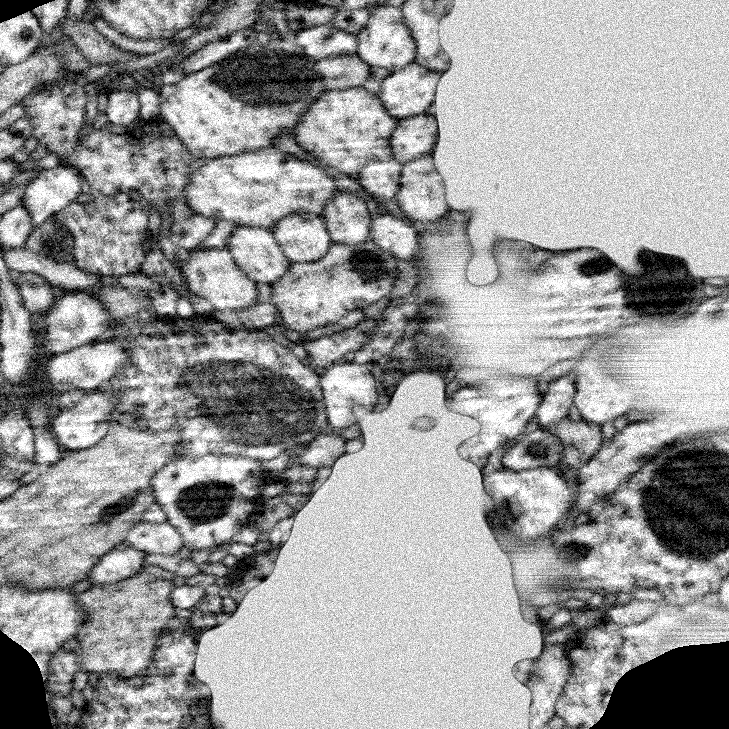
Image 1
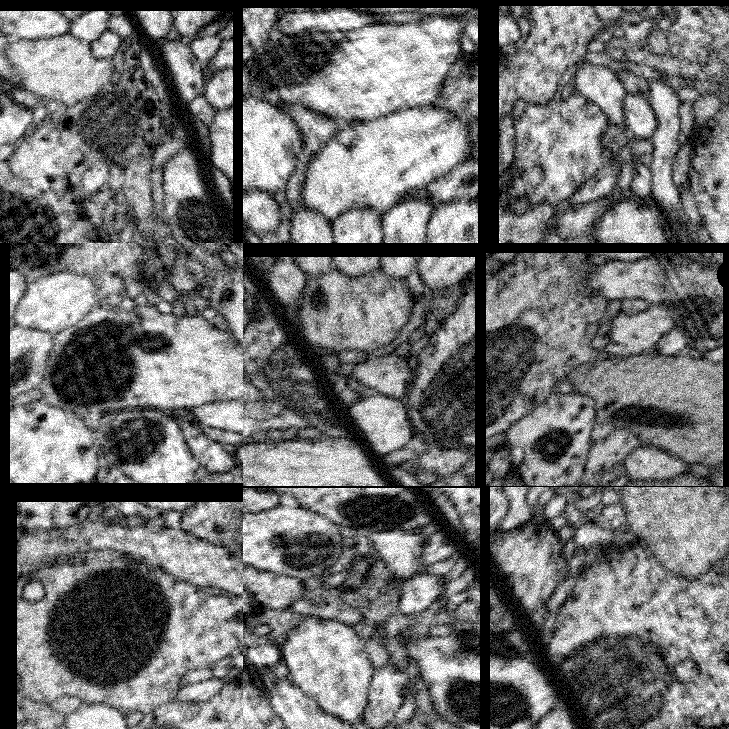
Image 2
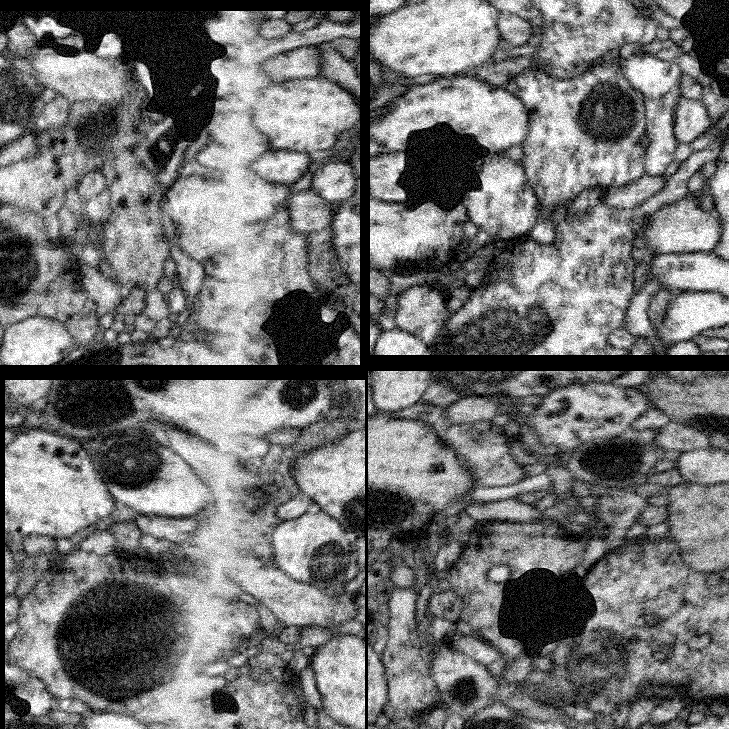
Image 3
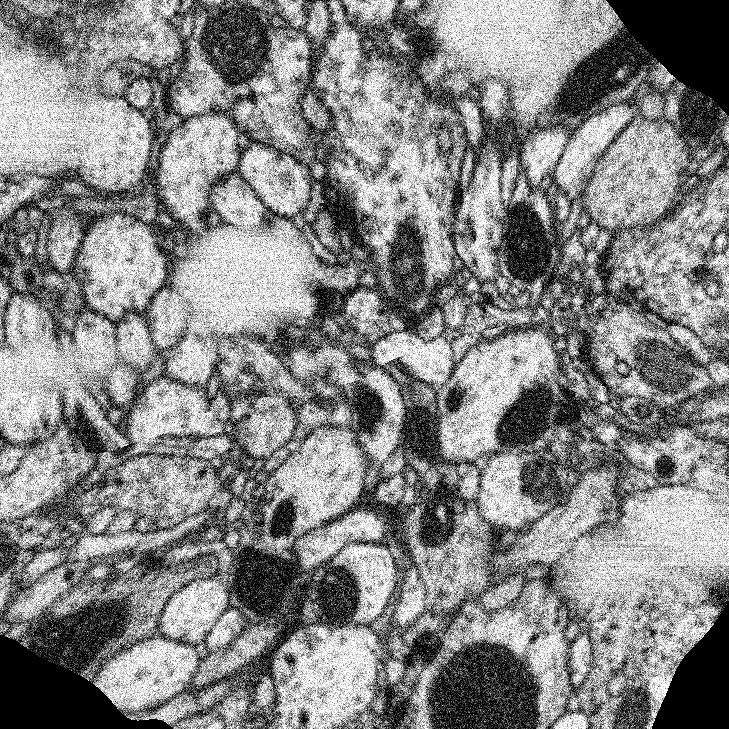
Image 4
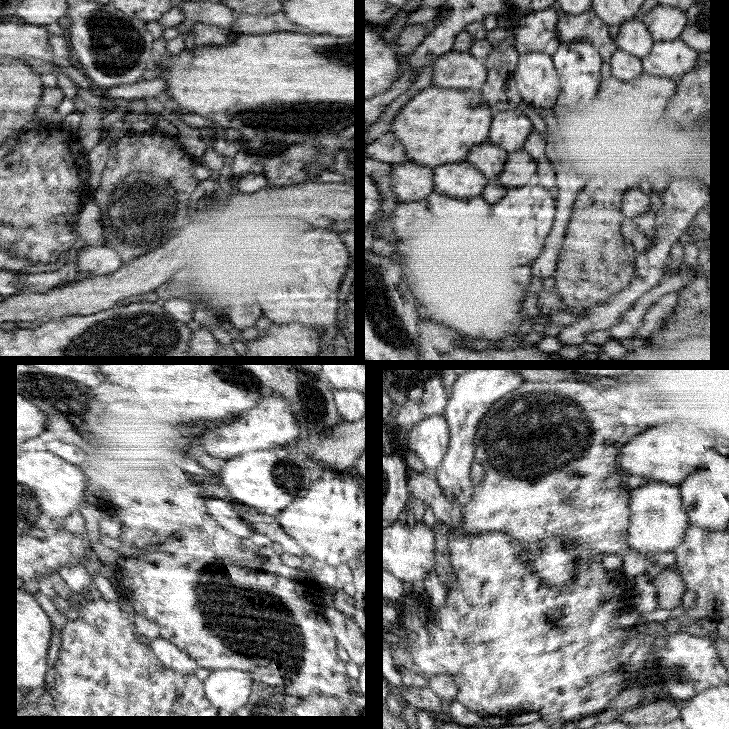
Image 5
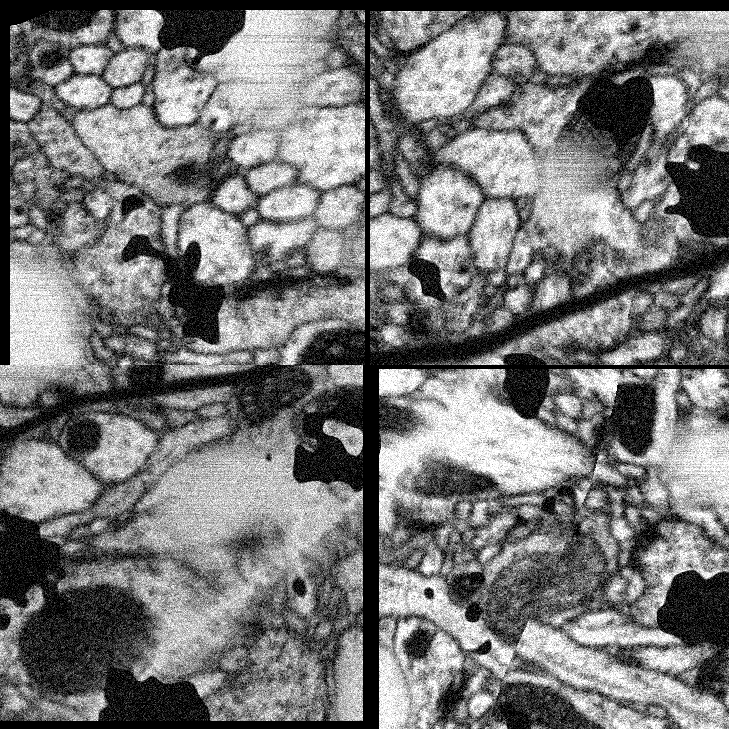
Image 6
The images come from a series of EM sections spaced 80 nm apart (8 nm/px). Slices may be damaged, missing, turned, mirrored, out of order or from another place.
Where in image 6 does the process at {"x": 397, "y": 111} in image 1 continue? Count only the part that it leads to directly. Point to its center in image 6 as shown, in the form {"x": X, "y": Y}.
{"x": 258, "y": 147}

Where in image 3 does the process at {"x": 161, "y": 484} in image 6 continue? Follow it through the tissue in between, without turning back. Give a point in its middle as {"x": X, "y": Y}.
{"x": 166, "y": 528}

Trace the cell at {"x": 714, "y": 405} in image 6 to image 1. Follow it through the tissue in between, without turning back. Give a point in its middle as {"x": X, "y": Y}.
{"x": 161, "y": 539}

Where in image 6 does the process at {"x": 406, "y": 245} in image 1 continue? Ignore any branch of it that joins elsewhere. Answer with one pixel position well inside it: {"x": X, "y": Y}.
{"x": 324, "y": 250}

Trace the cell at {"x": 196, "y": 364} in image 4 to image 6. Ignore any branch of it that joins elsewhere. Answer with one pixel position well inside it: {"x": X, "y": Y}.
{"x": 274, "y": 240}

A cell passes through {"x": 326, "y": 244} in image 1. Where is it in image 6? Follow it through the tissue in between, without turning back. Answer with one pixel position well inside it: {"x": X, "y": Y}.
{"x": 385, "y": 244}

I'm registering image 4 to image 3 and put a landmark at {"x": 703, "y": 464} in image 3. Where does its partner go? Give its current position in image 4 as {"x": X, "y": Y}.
{"x": 572, "y": 170}

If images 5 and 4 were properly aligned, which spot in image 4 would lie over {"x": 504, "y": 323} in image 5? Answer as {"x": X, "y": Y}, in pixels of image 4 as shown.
{"x": 270, "y": 442}

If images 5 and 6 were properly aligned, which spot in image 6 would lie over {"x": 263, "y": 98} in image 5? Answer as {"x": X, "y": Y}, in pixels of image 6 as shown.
{"x": 438, "y": 454}

